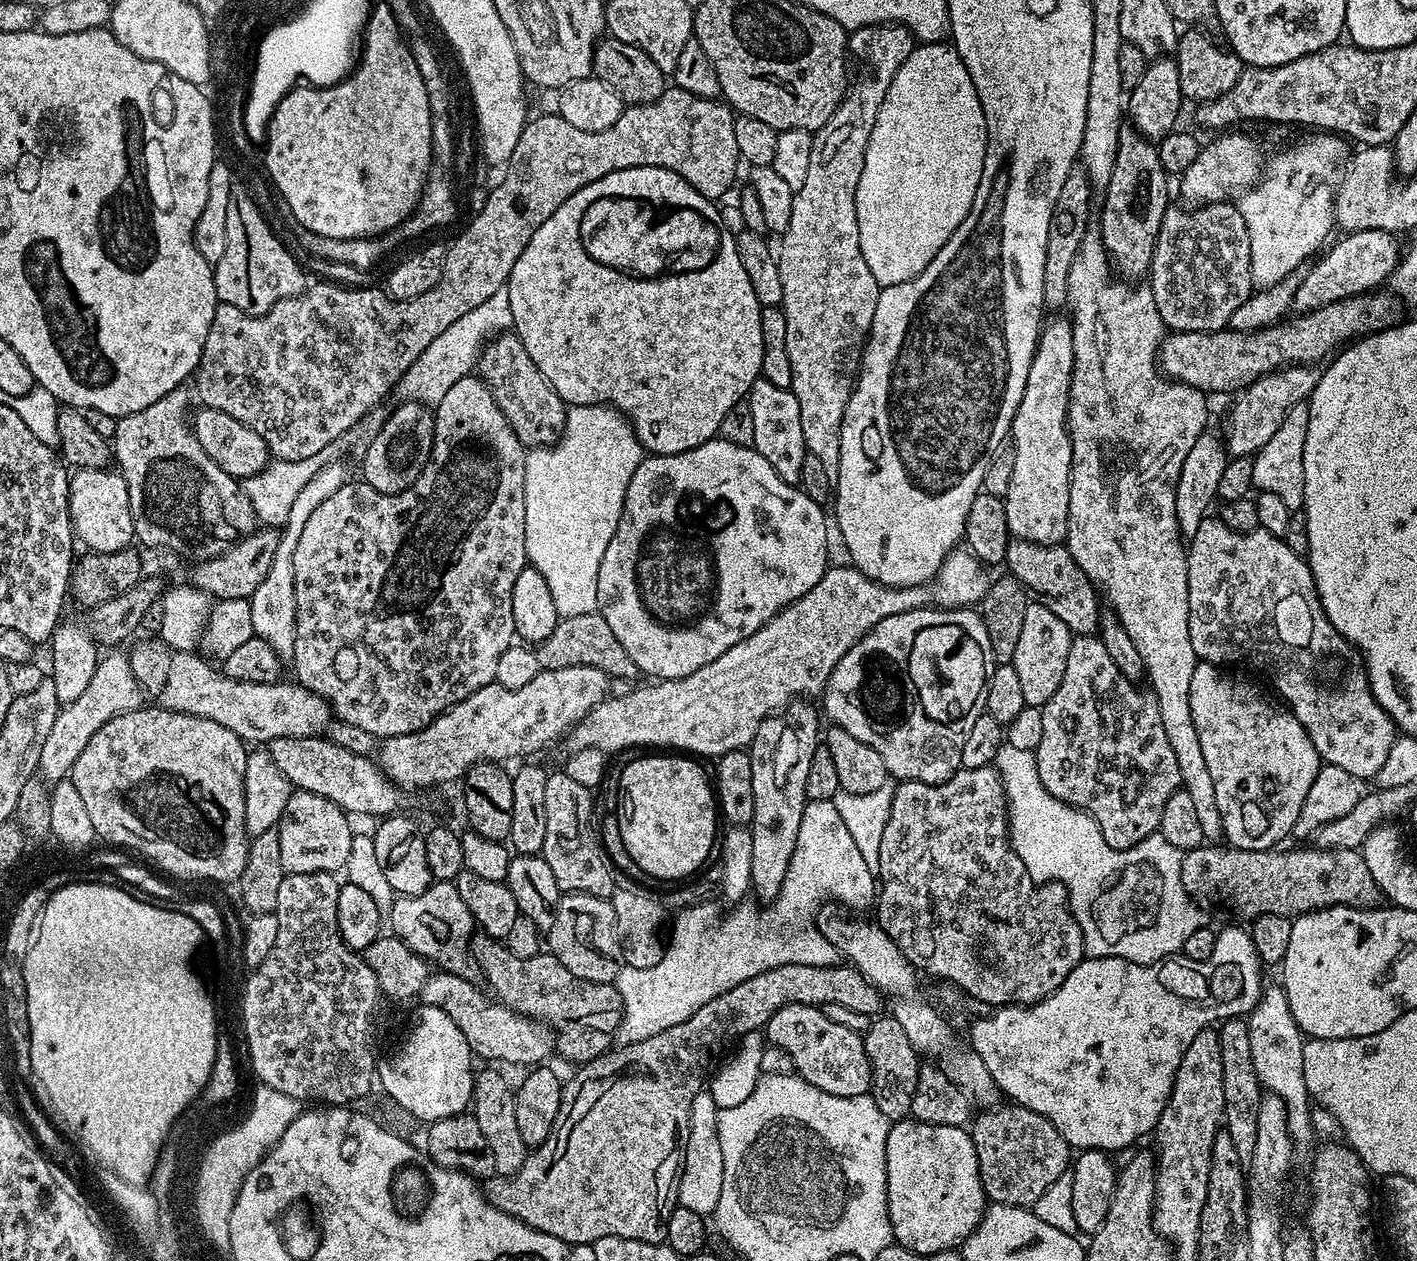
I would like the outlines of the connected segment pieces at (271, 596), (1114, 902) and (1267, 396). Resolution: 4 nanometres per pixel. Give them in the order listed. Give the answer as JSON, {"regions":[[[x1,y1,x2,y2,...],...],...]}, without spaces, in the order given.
{"regions":[[[337,462,324,469,316,476,312,477,306,485,303,486,301,492,294,499,294,504,290,506,288,520,283,524,280,533,280,541,275,541,274,551,271,553,268,561,268,573,266,578,262,578,262,586,258,586,258,590,254,590,254,594,248,600,250,606,250,622,252,623,251,631,254,633,255,639,265,640,271,646,273,653,284,654,291,653,294,646,294,630,296,629,296,603,294,602,294,568,293,558,294,550,298,547,298,538,302,538,302,529,306,527,306,522,310,518,310,514,314,514,314,510,318,510,318,506,322,502,326,502,326,498,330,498,330,494,334,494,334,490,338,490,346,483,344,476,343,463]],[[1005,742,998,750,994,767,1000,773,1000,781,1004,784,1010,843,1018,858,1022,858,1030,878,1037,882,1055,882,1057,878,1070,878,1072,874,1076,874,1076,878,1080,876,1082,884,1102,884,1096,902,1098,924,1110,924,1112,930,1116,928,1118,950,1124,938,1128,938,1128,944,1132,944,1132,938,1136,938,1138,944,1138,948,1134,950,1124,950,1124,960,1135,964,1155,965,1160,962,1156,960,1162,959,1163,956,1172,956,1175,952,1177,955,1183,949,1186,938,1194,930,1205,927,1204,912,1200,909,1203,907,1189,896,1182,884,1181,849,1170,846,1170,842,1160,846,1160,852,1168,854,1166,864,1168,870,1172,870,1170,876,1174,878,1174,900,1170,902,1170,906,1174,906,1176,912,1170,912,1148,892,1144,884,1102,882,1108,876,1104,870,1112,868,1112,862,1104,864,1104,856,1118,856,1120,848,1110,846,1096,820,1087,812,1065,804,1054,793,1044,789,1044,783,1036,769,1035,752,1018,750]],[[1285,366,1275,372,1267,372,1253,384,1249,384,1244,396,1232,408,1228,416,1226,447,1229,457,1247,456,1259,452,1270,437,1282,426,1282,418,1296,404,1307,401,1314,386,1320,381,1320,372,1312,366]]]}

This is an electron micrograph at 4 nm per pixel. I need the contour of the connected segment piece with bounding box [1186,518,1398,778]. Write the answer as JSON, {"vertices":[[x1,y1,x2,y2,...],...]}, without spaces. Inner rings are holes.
{"vertices":[[1206,518,1202,526,1198,526,1186,548,1190,602,1188,629,1190,646,1194,646,1197,661,1217,666,1253,664,1261,668,1284,695,1283,703,1292,715,1304,724,1324,764,1342,766,1346,774,1357,778,1377,777,1391,747,1396,744,1398,729,1390,714,1386,714,1374,698,1361,657,1325,614,1307,559,1294,554,1279,536,1263,530,1239,532,1223,519,1212,519]]}

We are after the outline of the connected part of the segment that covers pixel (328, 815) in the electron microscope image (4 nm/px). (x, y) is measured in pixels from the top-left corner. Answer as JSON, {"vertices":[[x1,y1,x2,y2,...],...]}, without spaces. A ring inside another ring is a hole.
{"vertices":[[293,791,289,796,284,814,278,823,280,834,280,862,292,872,323,872,335,873,335,868,343,869,350,857,350,848,354,837,354,830,348,825,349,813,339,808,334,802,319,796,314,792]]}

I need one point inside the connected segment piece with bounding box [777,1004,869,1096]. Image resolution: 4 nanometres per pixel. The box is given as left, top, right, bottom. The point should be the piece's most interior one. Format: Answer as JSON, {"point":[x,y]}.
{"point":[845,1071]}

